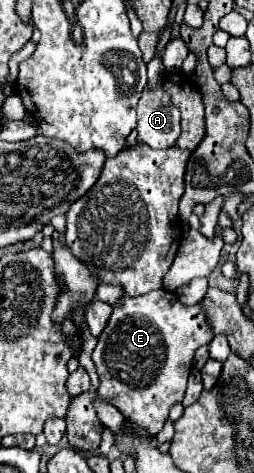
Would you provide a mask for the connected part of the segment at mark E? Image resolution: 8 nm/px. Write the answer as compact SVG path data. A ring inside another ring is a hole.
M153 290L143 296L123 296L123 304L117 306L109 318L107 328L97 340L93 350L93 362L99 374L99 396L111 402L129 422L147 430L149 436L157 436L169 416L169 408L183 400L187 378L193 366L195 350L213 340L213 330L205 322L205 310L201 304L185 306L179 302L175 292Z

